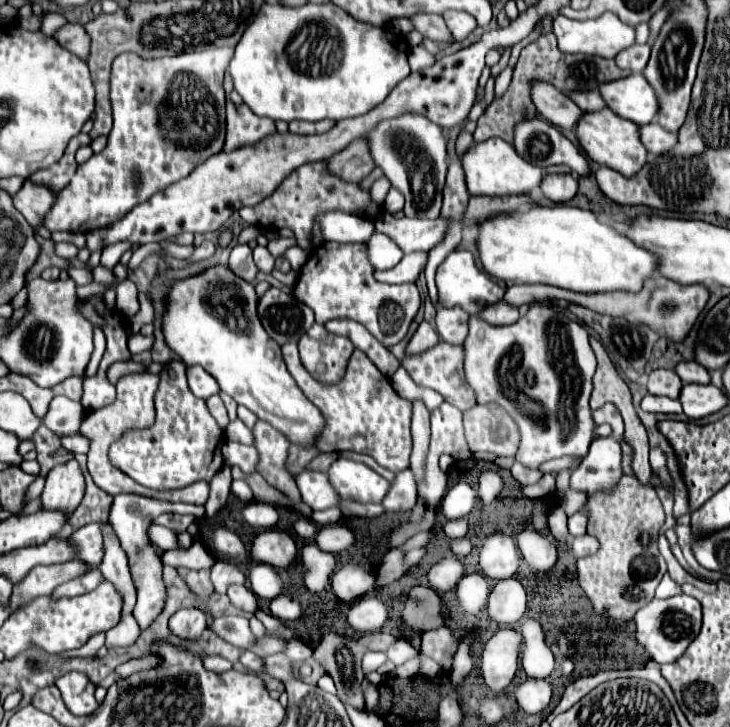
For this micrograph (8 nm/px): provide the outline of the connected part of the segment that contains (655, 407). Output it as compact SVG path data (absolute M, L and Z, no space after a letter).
M646 394L642 404L640 404L642 410L646 412L662 412L662 414L682 414L682 404L678 400L672 400L672 398L664 398L664 396L652 396L652 394Z

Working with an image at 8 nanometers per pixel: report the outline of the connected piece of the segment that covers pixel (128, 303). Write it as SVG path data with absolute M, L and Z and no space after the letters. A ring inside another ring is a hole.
M126 278L118 286L114 286L114 290L116 290L116 310L124 318L134 316L138 312L138 290L134 282Z

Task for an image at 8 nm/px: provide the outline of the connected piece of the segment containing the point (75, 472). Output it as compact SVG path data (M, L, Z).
M68 460L54 466L46 476L46 488L42 492L42 508L46 510L64 510L72 514L80 504L86 490L84 474L78 460Z

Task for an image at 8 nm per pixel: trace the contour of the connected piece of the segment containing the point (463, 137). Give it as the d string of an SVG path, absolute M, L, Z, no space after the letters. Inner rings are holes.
M468 132L460 133L460 135L456 140L456 145L455 145L458 157L462 158L464 152L466 152L466 150L468 150L468 148L470 148L472 144L473 144L473 136L471 133Z

